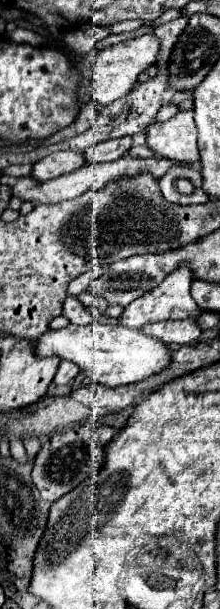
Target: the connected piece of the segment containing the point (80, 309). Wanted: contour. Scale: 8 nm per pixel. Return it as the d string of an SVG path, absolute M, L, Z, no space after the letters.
M72 295L66 297L64 307L62 307L62 315L74 325L90 325L94 321L94 315Z

